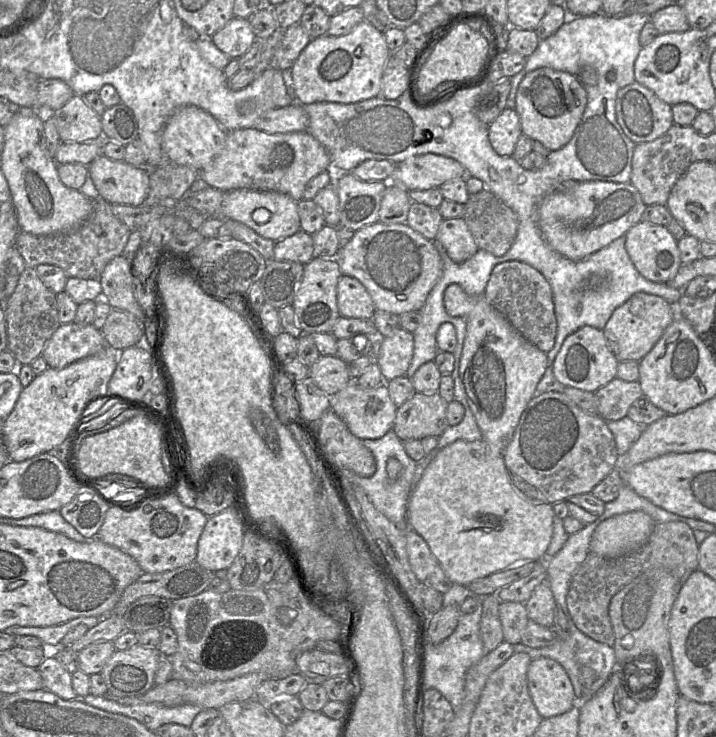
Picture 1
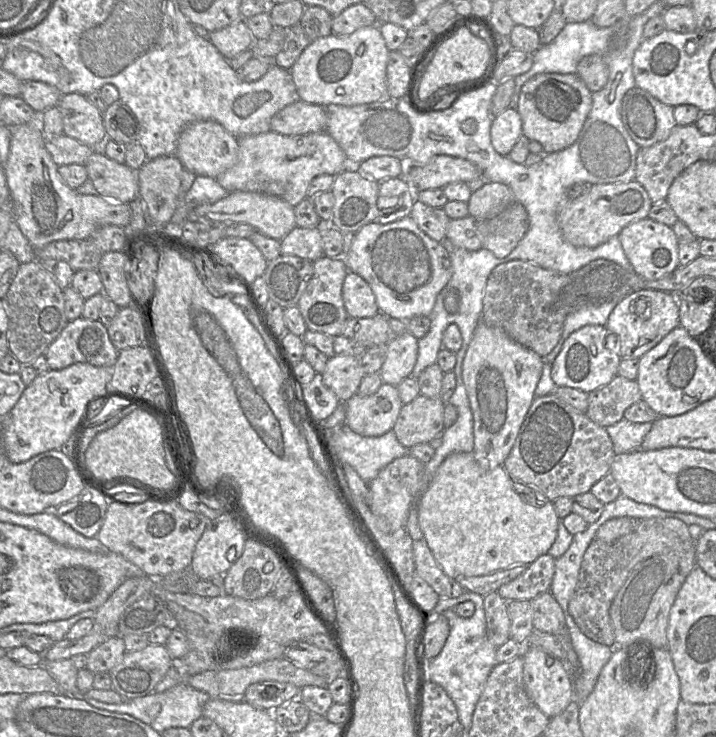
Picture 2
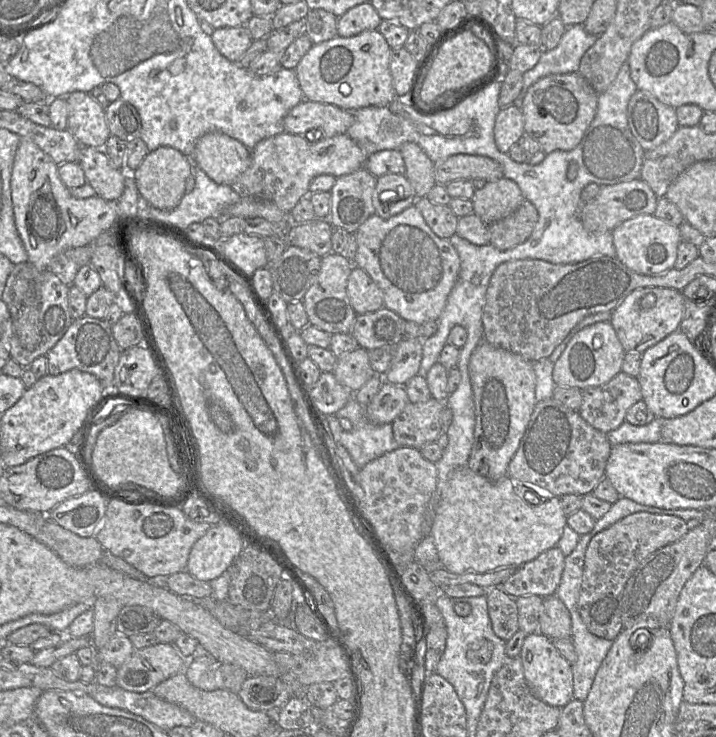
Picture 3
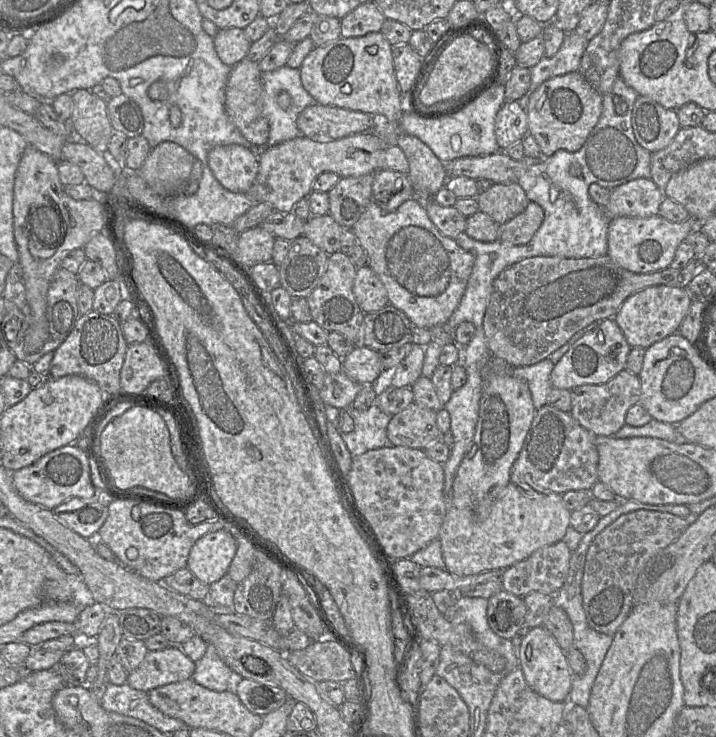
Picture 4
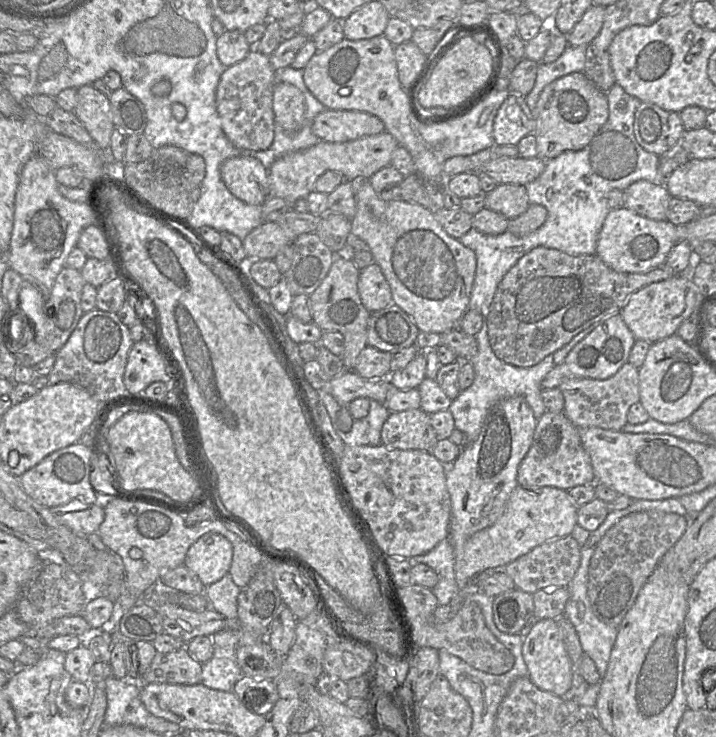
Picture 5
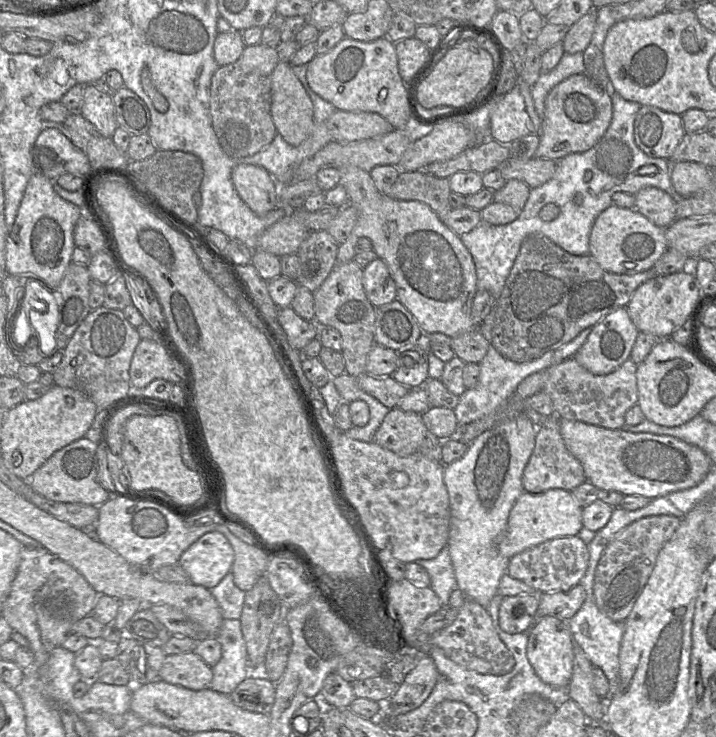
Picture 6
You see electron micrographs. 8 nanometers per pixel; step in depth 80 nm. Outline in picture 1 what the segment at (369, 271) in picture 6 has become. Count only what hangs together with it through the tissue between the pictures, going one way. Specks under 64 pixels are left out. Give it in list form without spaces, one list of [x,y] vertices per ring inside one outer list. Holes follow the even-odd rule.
[[[342,275],[337,285],[337,305],[340,316],[372,319],[376,308],[365,286],[356,278]]]

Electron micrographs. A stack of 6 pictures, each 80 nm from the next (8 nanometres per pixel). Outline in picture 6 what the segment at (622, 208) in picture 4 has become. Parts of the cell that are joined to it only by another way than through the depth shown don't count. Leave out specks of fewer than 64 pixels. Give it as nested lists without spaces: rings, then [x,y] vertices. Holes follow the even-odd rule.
[[[643,188],[634,198],[634,209],[659,227],[666,228],[677,219],[677,199],[659,188]]]

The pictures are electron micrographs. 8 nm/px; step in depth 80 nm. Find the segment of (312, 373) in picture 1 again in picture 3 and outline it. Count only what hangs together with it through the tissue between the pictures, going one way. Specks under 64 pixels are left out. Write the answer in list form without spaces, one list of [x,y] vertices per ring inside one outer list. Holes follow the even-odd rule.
[[[362,347],[338,357],[333,373],[337,381],[352,393],[357,392],[375,374],[368,350]]]

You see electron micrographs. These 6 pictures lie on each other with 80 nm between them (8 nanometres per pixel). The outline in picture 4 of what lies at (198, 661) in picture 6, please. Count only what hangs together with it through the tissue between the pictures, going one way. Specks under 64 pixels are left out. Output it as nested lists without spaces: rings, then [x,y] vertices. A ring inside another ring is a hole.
[[[178,645],[148,651],[139,666],[128,674],[127,684],[137,690],[150,691],[166,684],[191,679],[195,671],[192,661]]]

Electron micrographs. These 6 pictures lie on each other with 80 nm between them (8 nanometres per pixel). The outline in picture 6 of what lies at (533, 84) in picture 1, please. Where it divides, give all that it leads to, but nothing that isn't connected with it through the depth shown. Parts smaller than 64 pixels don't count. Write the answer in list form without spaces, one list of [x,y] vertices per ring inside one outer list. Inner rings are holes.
[[[586,73],[572,75],[553,87],[545,100],[539,145],[534,157],[558,161],[569,154],[591,149],[611,123],[610,91],[598,86]]]

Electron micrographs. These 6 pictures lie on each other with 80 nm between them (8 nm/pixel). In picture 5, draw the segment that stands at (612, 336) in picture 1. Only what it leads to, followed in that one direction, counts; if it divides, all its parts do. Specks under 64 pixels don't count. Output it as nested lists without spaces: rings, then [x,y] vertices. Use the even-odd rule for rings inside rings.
[[[690,263],[681,274],[649,284],[632,293],[620,315],[636,340],[655,343],[676,334],[679,326],[695,310],[699,293],[692,282]]]

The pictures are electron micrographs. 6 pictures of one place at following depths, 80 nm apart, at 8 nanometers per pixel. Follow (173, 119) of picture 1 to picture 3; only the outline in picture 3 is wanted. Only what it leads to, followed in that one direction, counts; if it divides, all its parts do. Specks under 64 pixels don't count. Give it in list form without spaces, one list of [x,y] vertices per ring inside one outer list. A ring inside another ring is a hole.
[[[211,132],[197,141],[191,160],[217,184],[231,186],[249,167],[250,151],[225,134]]]

